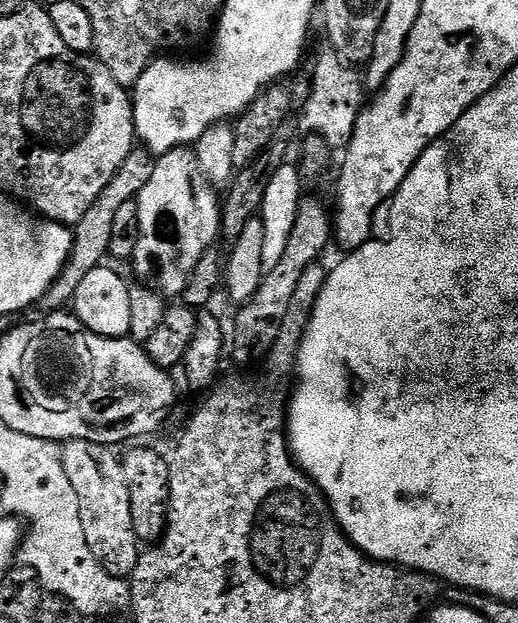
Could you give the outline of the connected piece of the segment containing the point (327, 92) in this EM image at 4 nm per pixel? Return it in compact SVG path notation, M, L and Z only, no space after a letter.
M324 43L323 46L318 53L311 96L299 114L299 130L305 134L320 135L333 150L341 150L348 147L357 125L358 114L365 105L364 79L352 65L339 58L330 43Z

